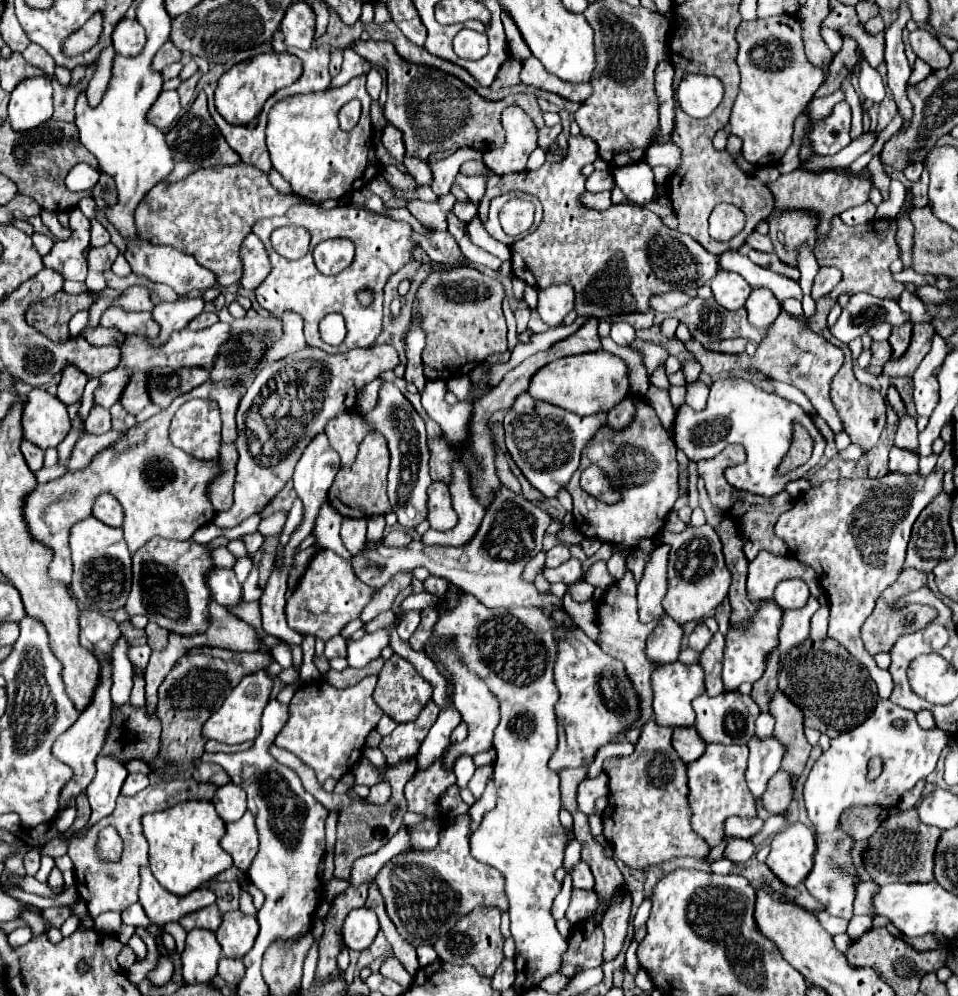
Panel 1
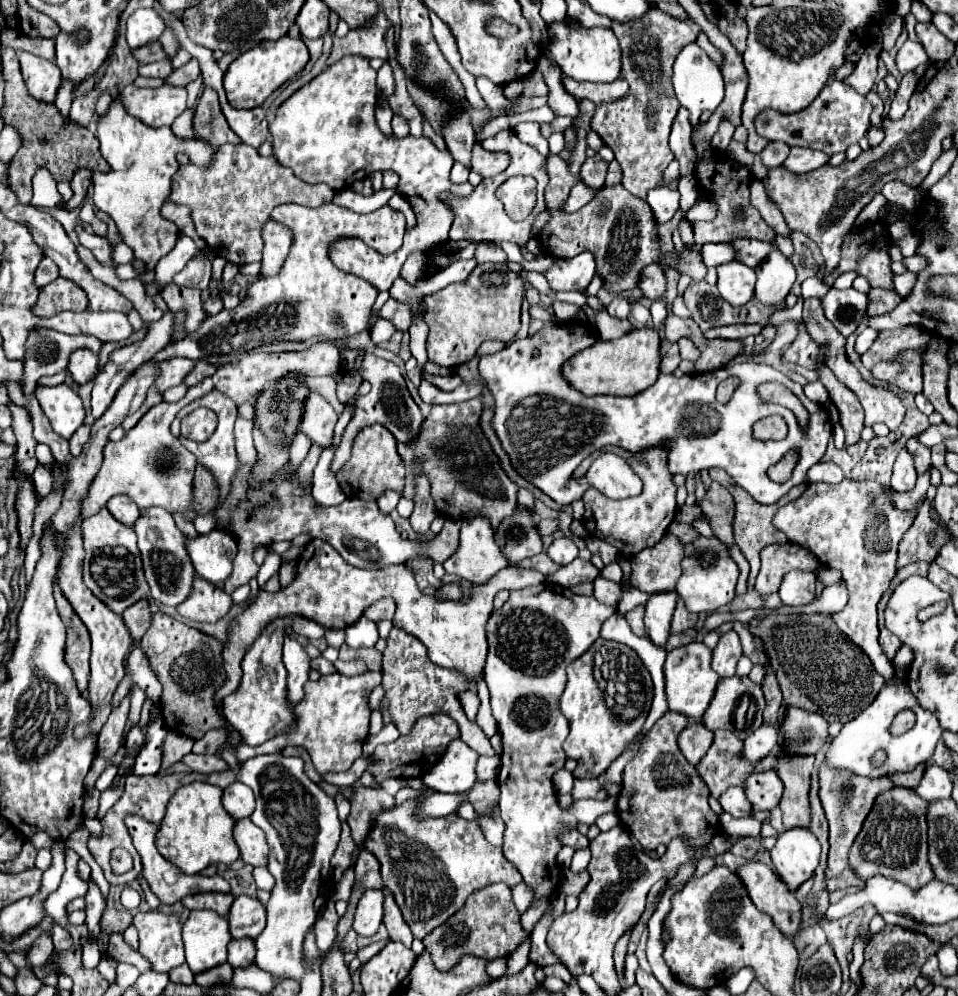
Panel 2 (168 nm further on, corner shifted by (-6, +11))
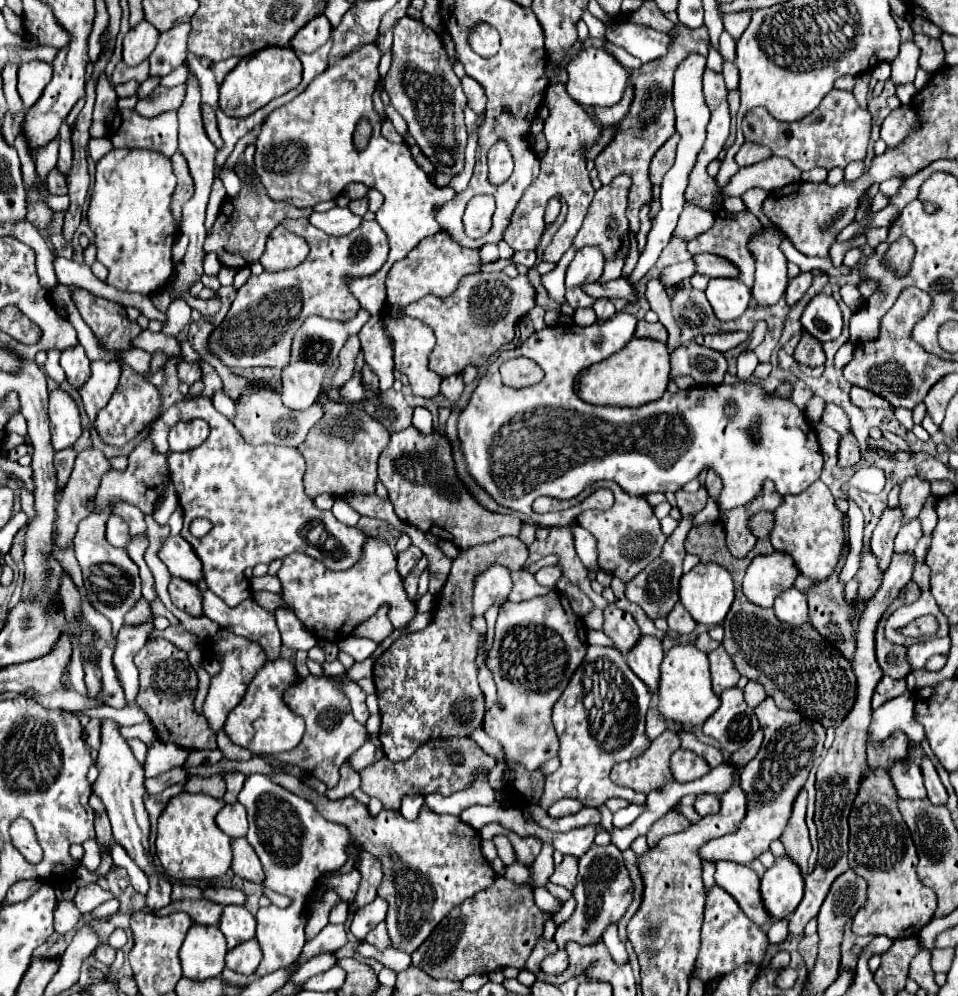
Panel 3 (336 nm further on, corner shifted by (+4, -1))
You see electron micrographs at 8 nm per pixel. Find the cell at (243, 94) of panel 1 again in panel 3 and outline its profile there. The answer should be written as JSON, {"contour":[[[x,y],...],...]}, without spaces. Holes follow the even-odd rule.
{"contour":[[[268,46],[248,58],[242,58],[238,66],[224,78],[220,86],[220,108],[234,118],[244,118],[266,106],[270,100],[290,92],[302,80],[302,64],[292,48]]]}

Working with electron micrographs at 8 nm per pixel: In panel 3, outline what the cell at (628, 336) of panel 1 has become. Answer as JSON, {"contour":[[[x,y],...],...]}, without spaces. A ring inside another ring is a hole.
{"contour":[[[600,298],[600,300],[596,300],[592,308],[594,308],[596,316],[598,316],[598,322],[606,322],[608,318],[612,318],[612,316],[616,314],[614,304],[612,304],[608,298]]]}

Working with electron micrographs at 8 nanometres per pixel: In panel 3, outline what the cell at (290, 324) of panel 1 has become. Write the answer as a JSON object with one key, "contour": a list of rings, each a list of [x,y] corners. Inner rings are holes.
{"contour":[[[144,438],[144,442],[140,446],[134,448],[134,452],[128,458],[128,468],[126,472],[116,472],[110,470],[108,474],[104,474],[102,482],[100,482],[100,490],[96,492],[96,502],[98,502],[98,512],[108,514],[110,512],[110,504],[120,498],[126,502],[132,502],[134,506],[138,506],[144,514],[152,514],[152,506],[156,506],[156,498],[160,498],[160,490],[164,490],[164,486],[170,482],[168,478],[168,464],[166,464],[166,454],[156,454],[150,438]]]}

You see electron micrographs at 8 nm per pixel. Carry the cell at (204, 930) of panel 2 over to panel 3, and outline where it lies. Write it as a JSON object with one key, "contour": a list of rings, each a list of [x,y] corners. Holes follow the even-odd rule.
{"contour":[[[194,924],[180,948],[180,962],[186,978],[216,978],[226,966],[226,938],[218,926]]]}

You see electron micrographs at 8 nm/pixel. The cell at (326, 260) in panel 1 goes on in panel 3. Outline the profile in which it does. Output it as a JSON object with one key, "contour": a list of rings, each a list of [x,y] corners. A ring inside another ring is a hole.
{"contour":[[[366,44],[328,66],[302,94],[266,116],[256,138],[254,154],[254,172],[266,194],[276,202],[286,202],[296,208],[314,206],[316,202],[338,198],[350,182],[362,182],[384,194],[384,204],[375,213],[375,220],[390,242],[388,260],[372,278],[360,278],[350,284],[350,292],[360,306],[374,316],[380,314],[380,306],[384,306],[384,280],[392,264],[404,258],[422,238],[440,230],[440,224],[434,220],[434,210],[456,194],[452,188],[438,188],[414,162],[406,144],[392,144],[380,134],[384,120],[374,110],[372,102],[380,76],[378,62],[380,48],[376,44]],[[364,116],[372,122],[374,132],[368,148],[356,152],[352,134],[358,120]]]}

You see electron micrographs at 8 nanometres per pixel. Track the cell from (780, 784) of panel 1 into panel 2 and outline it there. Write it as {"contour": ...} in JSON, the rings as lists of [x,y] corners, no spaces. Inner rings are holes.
{"contour":[[[768,770],[764,774],[752,774],[746,782],[746,796],[750,798],[754,812],[772,810],[778,806],[782,798],[784,784],[776,770]]]}

